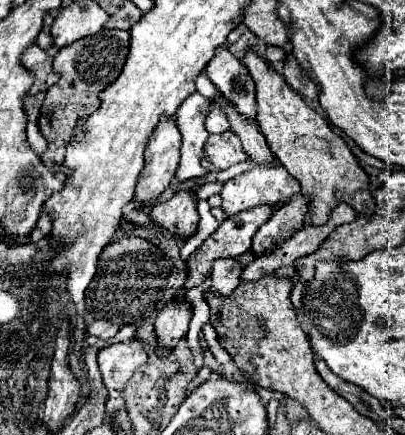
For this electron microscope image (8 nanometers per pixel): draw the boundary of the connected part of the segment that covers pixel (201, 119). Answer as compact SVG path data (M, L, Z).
M191 93L181 107L177 109L177 127L181 131L181 163L177 169L177 179L187 181L193 177L203 177L207 169L201 165L203 159L203 143L209 137L205 129L205 117L211 107L211 101L201 93Z

